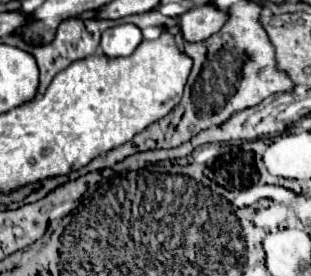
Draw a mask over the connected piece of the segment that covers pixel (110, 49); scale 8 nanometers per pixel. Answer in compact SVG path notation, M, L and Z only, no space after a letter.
M121 23L109 27L101 37L101 49L109 57L125 57L131 55L141 43L141 29L133 23Z

